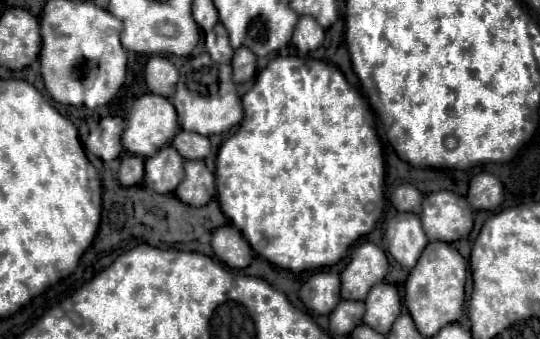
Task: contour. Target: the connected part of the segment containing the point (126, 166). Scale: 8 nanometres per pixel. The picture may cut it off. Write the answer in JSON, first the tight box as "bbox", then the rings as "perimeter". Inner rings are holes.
{"bbox":[118,155,144,187],"perimeter":[[[124,155],[118,171],[118,181],[124,187],[132,187],[140,185],[142,179],[144,179],[144,159],[140,159],[138,155]]]}

